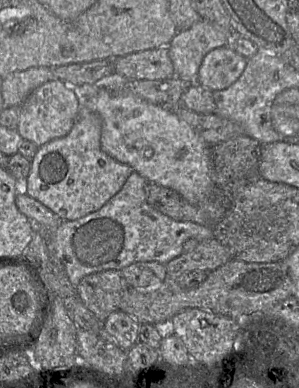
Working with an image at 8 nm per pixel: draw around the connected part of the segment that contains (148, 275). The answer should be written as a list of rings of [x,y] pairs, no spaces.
[[[135,262],[120,270],[128,286],[139,292],[157,289],[168,277],[165,265],[158,262]]]

